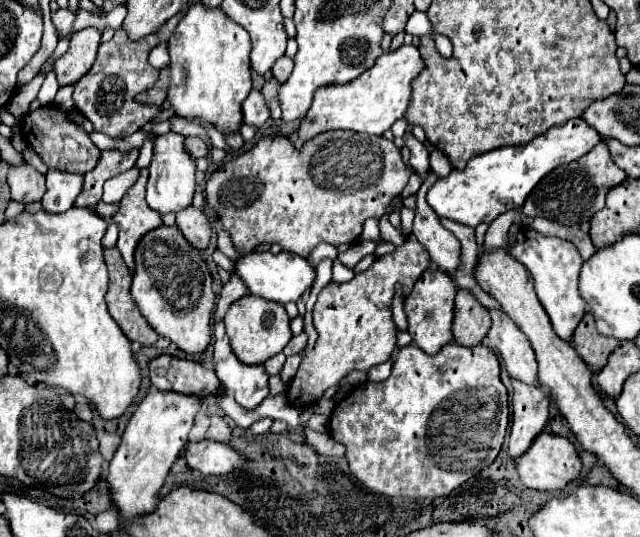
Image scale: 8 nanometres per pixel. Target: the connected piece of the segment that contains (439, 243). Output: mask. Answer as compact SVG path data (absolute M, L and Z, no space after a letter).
M431 171L416 193L416 217L414 217L414 235L428 249L430 259L446 273L456 273L460 263L460 243L458 239L442 227L440 217L426 203L426 191L436 182L438 176Z

